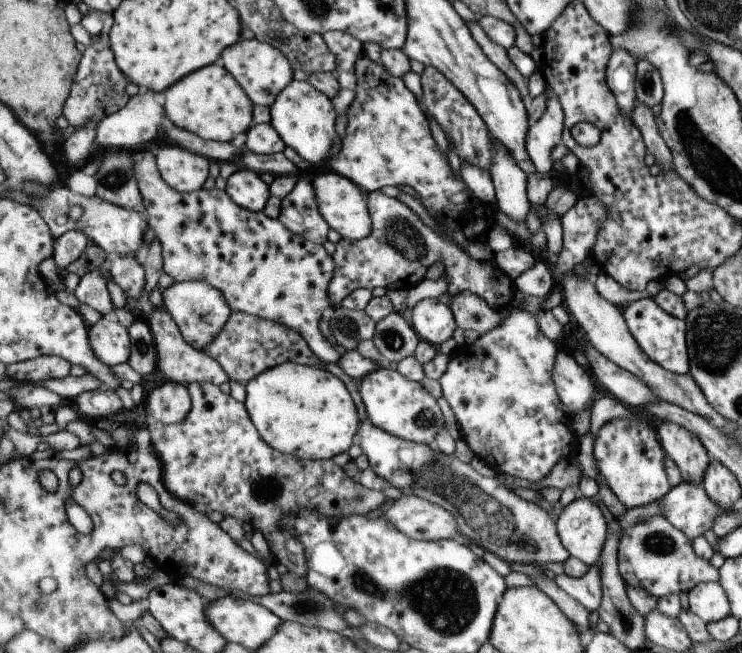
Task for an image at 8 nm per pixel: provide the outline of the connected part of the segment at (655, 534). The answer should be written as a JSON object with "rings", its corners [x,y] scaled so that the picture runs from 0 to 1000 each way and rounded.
{"rings":[[[883,790],[877,796],[867,796],[867,799],[845,809],[838,821],[833,845],[836,874],[844,896],[867,900],[877,913],[884,913],[889,919],[902,910],[910,910],[910,913],[915,913],[918,908],[927,910],[929,904],[943,891],[968,891],[969,873],[931,842],[926,822],[918,812],[912,812],[900,795],[889,790]]]}

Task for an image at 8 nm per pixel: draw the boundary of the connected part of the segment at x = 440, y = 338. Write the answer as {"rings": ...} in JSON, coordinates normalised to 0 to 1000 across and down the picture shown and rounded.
{"rings":[[[592,456],[565,461],[550,485],[566,518],[588,533],[609,518],[617,499],[608,470]]]}

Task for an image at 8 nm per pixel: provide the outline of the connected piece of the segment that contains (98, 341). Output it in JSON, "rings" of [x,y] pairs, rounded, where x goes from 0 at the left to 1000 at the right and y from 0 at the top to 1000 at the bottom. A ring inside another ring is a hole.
{"rings":[[[151,484],[135,487],[120,501],[120,521],[131,548],[144,560],[173,554],[178,542],[174,504]]]}

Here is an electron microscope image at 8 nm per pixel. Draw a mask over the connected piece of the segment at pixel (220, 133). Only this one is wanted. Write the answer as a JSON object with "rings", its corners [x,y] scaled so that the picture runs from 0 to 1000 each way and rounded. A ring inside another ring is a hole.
{"rings":[[[298,96],[264,107],[221,138],[225,190],[255,199],[276,214],[311,217],[344,190],[344,161],[323,126]]]}

